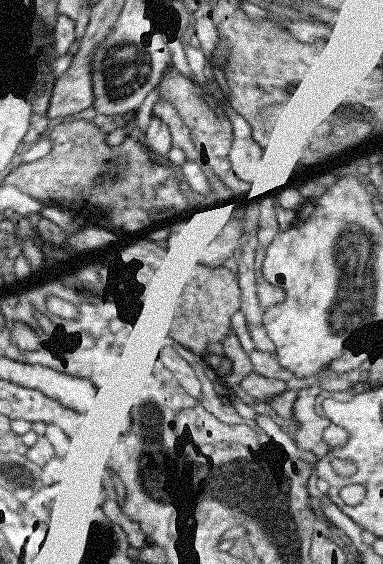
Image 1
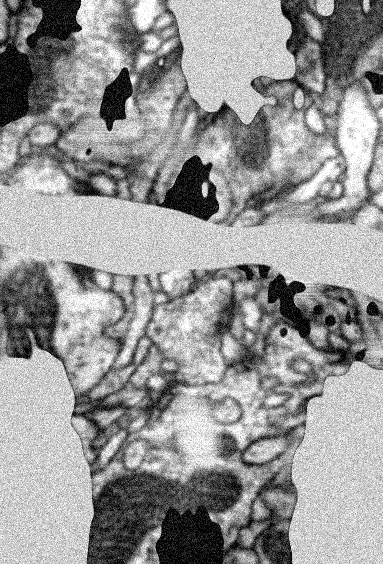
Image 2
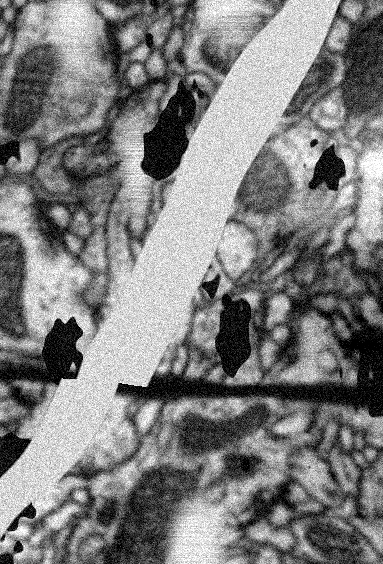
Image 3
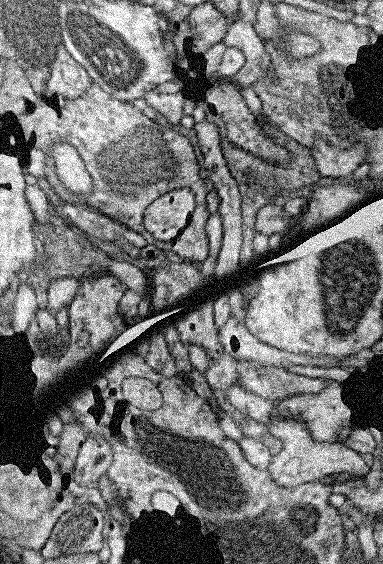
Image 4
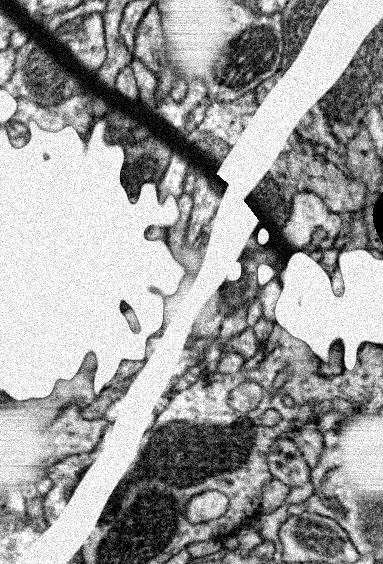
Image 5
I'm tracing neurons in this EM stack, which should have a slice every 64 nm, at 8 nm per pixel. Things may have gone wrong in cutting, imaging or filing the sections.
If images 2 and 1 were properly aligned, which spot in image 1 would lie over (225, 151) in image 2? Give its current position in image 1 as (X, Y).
(147, 186)

